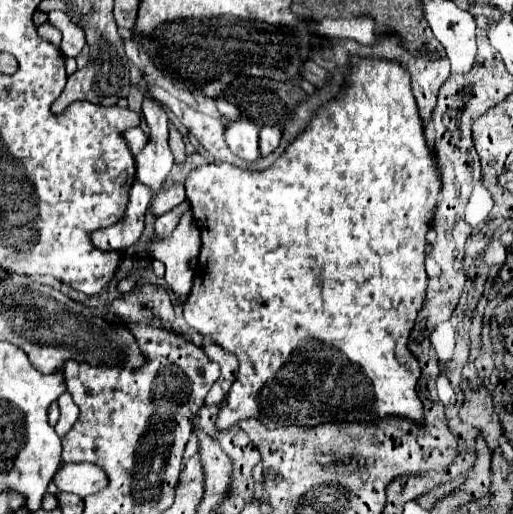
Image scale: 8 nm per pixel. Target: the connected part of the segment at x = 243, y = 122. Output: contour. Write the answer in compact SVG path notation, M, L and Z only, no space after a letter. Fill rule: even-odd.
M241 117L237 121L229 121L227 129L225 129L225 141L229 145L229 149L233 149L235 155L239 155L245 161L257 161L259 157L259 127L247 119ZM231 141L235 141L231 145Z

